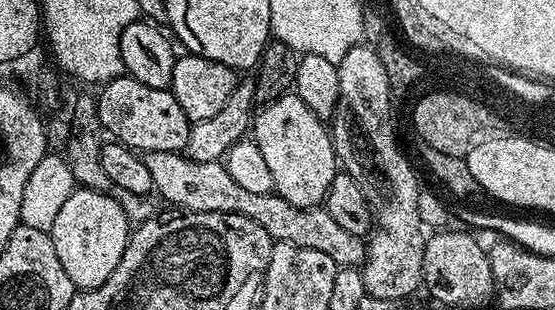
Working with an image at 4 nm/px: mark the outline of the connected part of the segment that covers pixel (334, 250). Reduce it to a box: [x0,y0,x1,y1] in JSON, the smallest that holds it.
[143,151,366,267]

